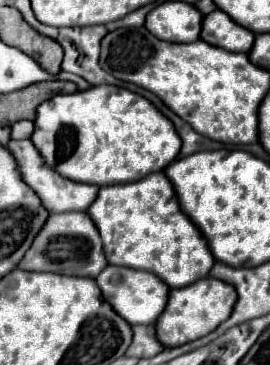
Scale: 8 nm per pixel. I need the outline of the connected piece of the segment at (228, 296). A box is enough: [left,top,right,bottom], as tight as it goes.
[155,278,237,348]

